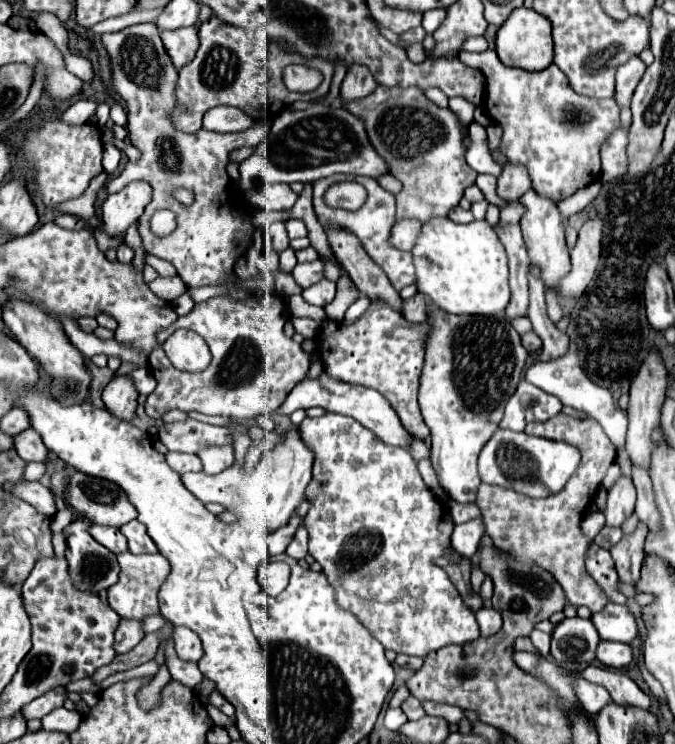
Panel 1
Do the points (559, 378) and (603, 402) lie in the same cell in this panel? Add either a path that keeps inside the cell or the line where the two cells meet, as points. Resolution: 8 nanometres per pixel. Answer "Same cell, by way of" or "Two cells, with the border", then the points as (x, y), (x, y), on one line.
Same cell, by way of (560, 383)

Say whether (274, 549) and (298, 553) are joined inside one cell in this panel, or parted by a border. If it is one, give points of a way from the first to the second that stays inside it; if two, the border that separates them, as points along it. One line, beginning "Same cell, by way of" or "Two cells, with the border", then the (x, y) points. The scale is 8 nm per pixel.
Two cells, with the border (286, 553), (287, 547), (291, 544), (291, 541), (293, 540), (295, 533), (297, 532), (298, 526), (300, 526), (302, 522)

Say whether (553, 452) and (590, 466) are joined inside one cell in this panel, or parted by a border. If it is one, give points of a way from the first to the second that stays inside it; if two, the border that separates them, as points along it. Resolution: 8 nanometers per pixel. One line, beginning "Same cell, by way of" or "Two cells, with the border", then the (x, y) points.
Two cells, with the border (553, 495), (561, 491), (569, 482), (569, 479), (576, 473), (581, 460), (580, 451), (568, 443), (535, 437), (524, 431)

